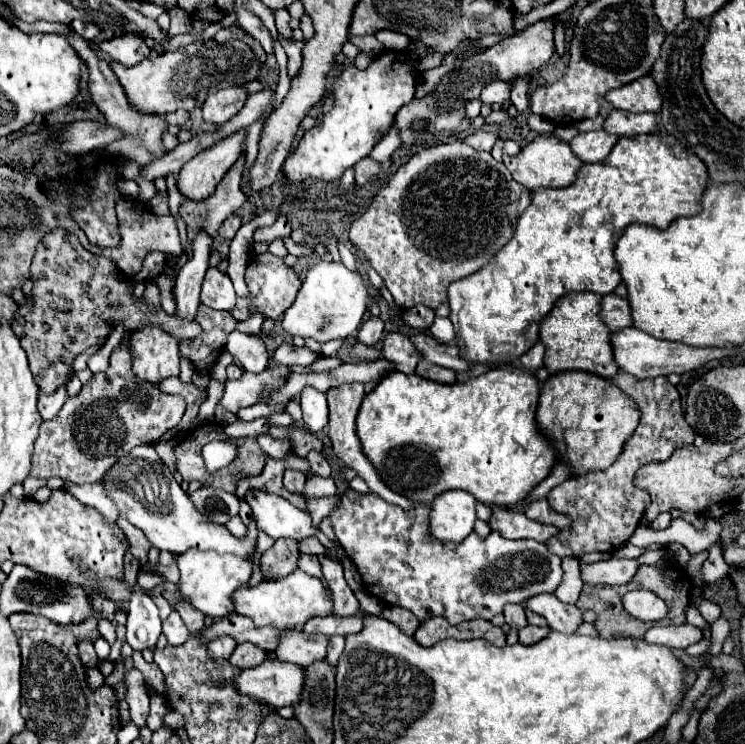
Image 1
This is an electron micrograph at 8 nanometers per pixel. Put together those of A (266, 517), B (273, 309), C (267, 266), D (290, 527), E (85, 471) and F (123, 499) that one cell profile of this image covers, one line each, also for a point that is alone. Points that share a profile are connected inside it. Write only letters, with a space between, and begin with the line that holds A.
A D
B C
E
F

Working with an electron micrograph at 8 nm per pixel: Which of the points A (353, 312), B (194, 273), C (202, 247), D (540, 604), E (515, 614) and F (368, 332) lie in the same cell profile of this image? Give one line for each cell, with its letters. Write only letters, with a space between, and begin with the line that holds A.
A
B C
D
E
F

